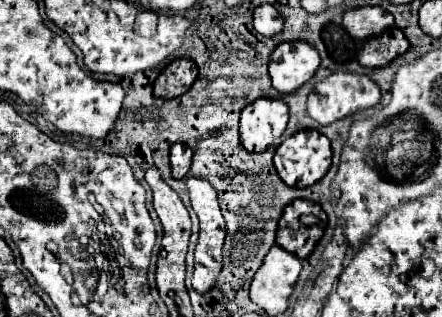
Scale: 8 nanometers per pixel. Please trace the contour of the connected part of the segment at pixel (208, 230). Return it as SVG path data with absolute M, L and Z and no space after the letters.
M188 176L186 178L186 186L190 192L190 200L192 200L192 208L200 218L200 236L198 236L198 244L196 244L196 254L194 254L194 274L192 274L192 286L198 292L208 292L222 268L222 242L224 242L224 218L216 200L216 190L212 188L212 184L208 180L202 180L198 176Z

